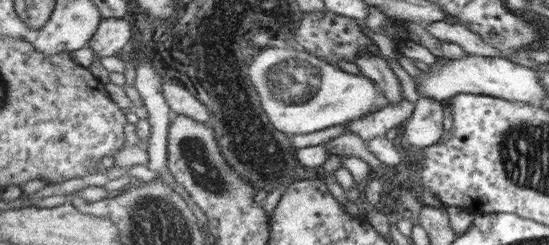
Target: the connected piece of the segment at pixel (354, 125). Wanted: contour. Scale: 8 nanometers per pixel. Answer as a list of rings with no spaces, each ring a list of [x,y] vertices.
[[[403,99],[399,104],[387,105],[382,110],[351,121],[346,125],[346,129],[349,132],[357,133],[369,143],[378,136],[388,136],[395,133],[395,127],[399,126],[401,122],[407,122],[415,109],[416,103]]]

